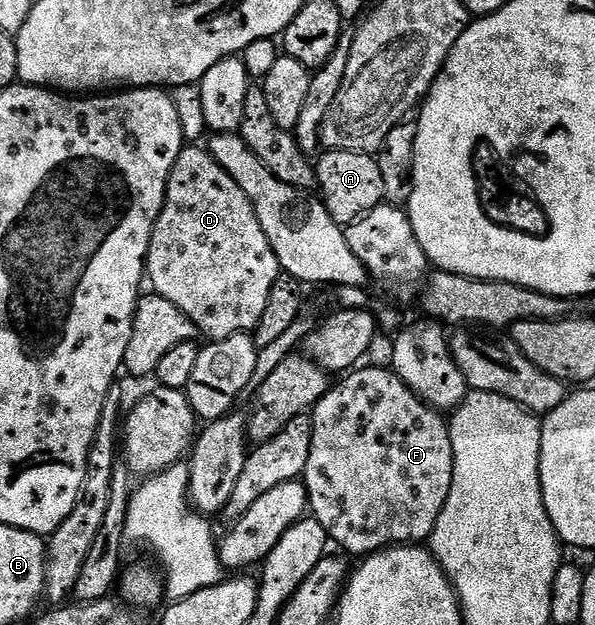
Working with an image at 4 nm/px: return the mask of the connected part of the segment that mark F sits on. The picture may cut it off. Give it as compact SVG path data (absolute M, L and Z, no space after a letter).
M357 368L343 378L341 385L333 384L327 395L311 410L312 442L310 443L310 459L306 459L304 486L308 488L308 503L310 513L328 533L329 542L334 546L341 545L345 554L353 553L356 559L363 559L371 554L379 553L394 545L415 545L424 543L431 538L434 527L438 523L438 515L442 515L442 507L446 507L446 499L450 495L450 483L454 475L454 455L452 440L448 434L449 422L439 417L441 415L427 402L417 397L416 393L403 382L403 379L391 368L364 369Z

